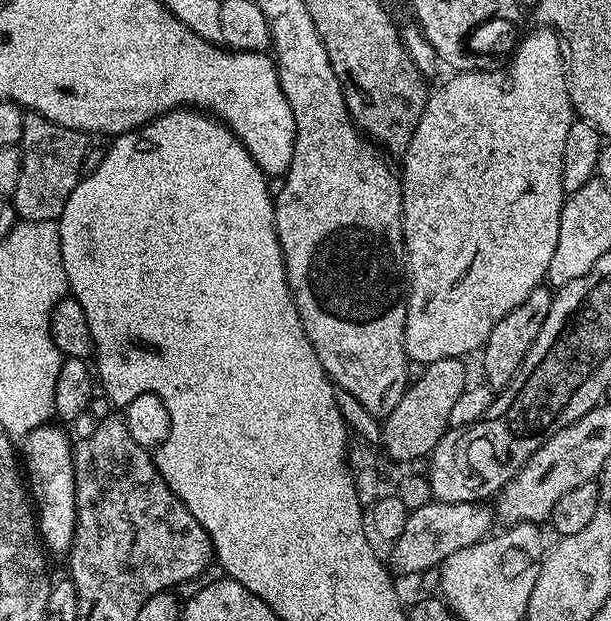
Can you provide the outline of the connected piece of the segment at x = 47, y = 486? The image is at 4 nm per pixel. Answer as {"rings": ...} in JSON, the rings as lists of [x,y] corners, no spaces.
{"rings":[[[43,426],[32,430],[20,444],[20,460],[24,465],[25,475],[28,477],[28,491],[36,509],[38,521],[38,535],[44,541],[47,553],[65,557],[70,550],[72,533],[76,530],[76,494],[72,491],[72,440],[62,436],[62,432],[55,426]]]}

